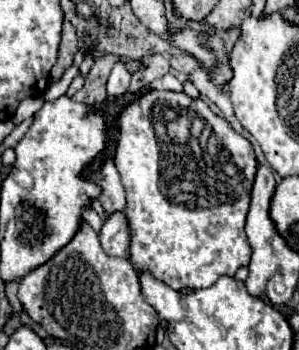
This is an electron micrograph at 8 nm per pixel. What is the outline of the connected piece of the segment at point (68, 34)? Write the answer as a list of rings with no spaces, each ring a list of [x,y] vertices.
[[[64,20],[64,30],[62,30],[62,42],[60,42],[58,62],[54,64],[54,68],[52,68],[52,72],[50,72],[52,82],[56,82],[56,80],[64,74],[64,70],[66,70],[68,66],[72,66],[72,58],[74,58],[76,50],[78,50],[78,34],[76,34],[74,26],[72,26],[68,20]]]

